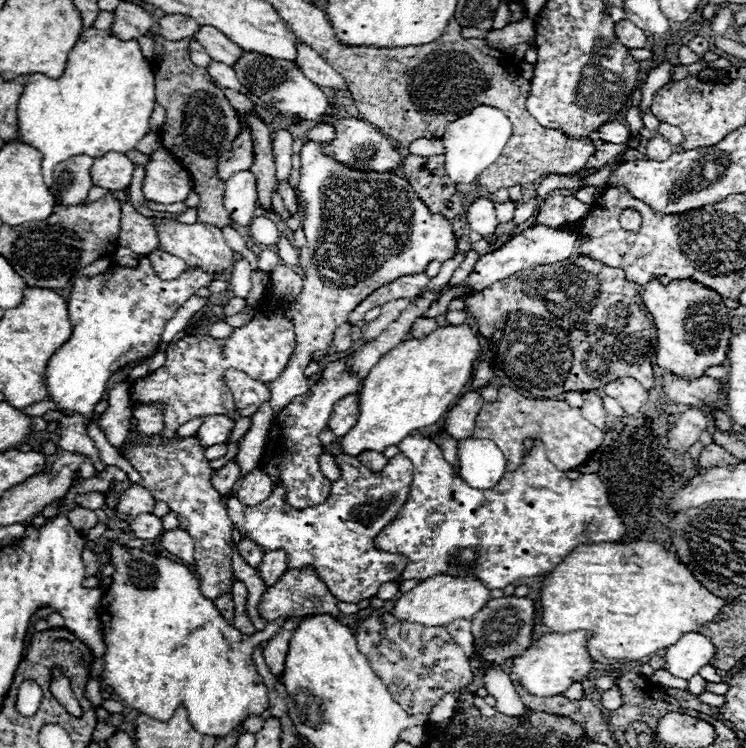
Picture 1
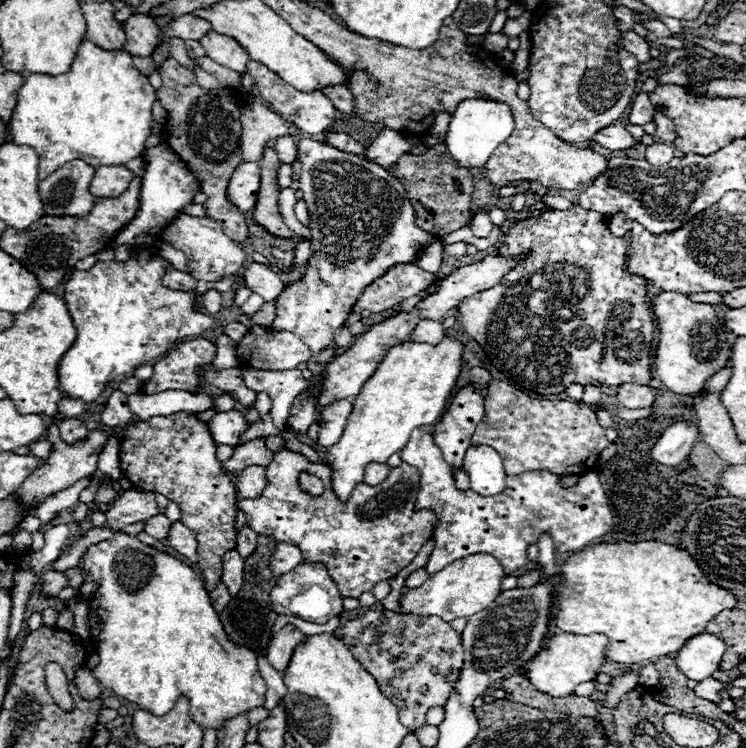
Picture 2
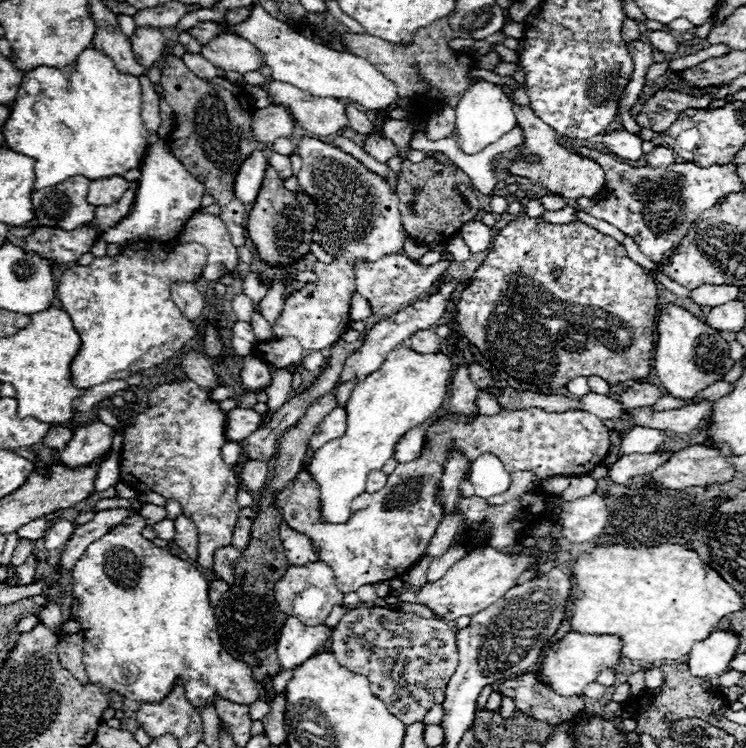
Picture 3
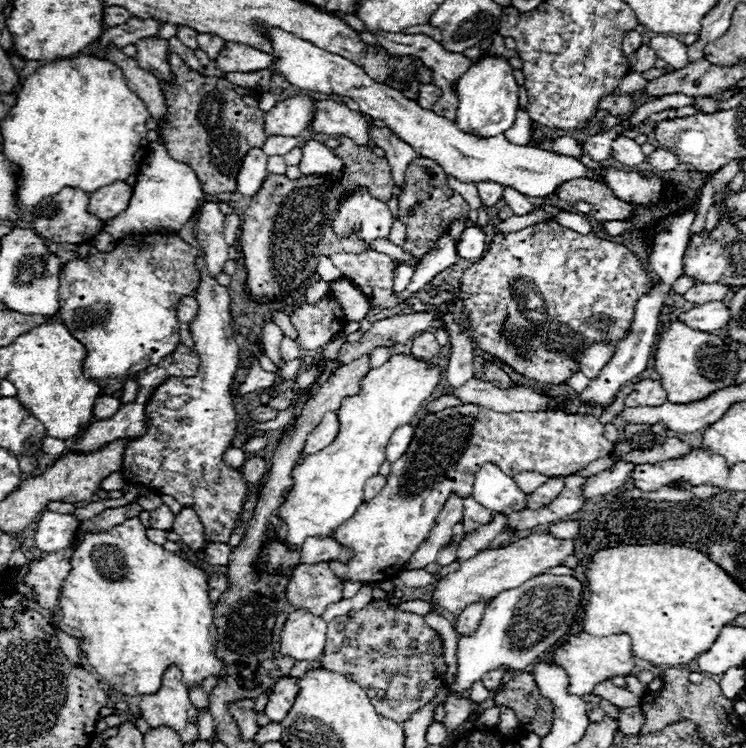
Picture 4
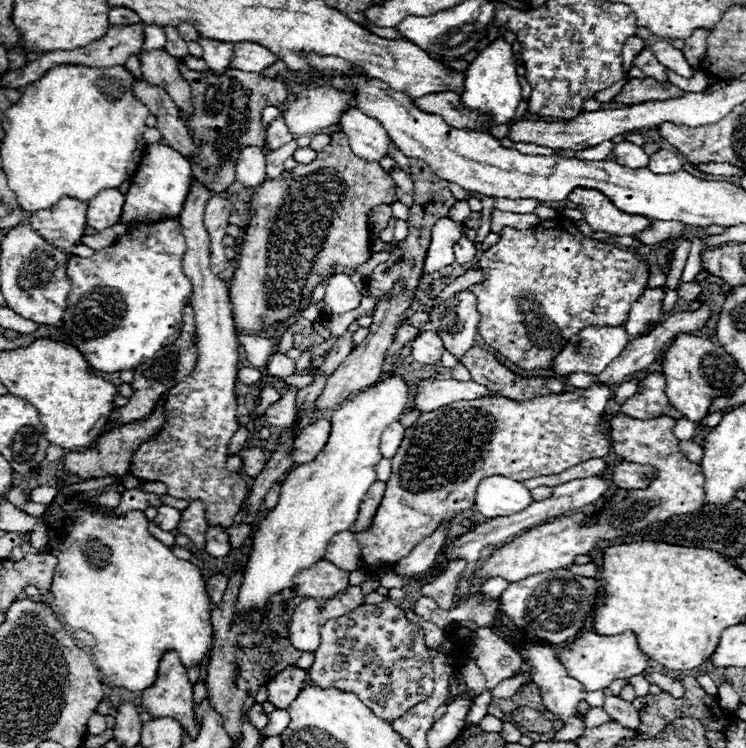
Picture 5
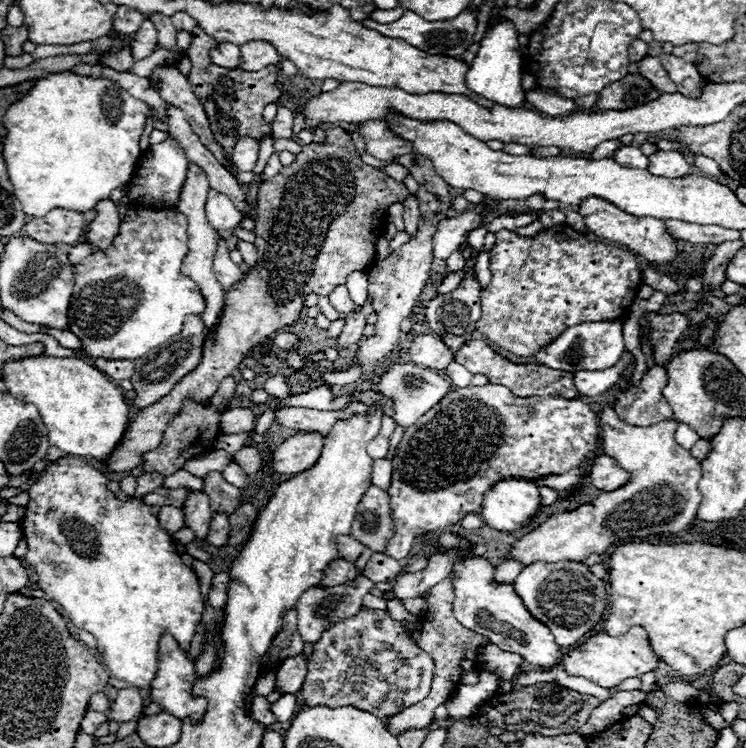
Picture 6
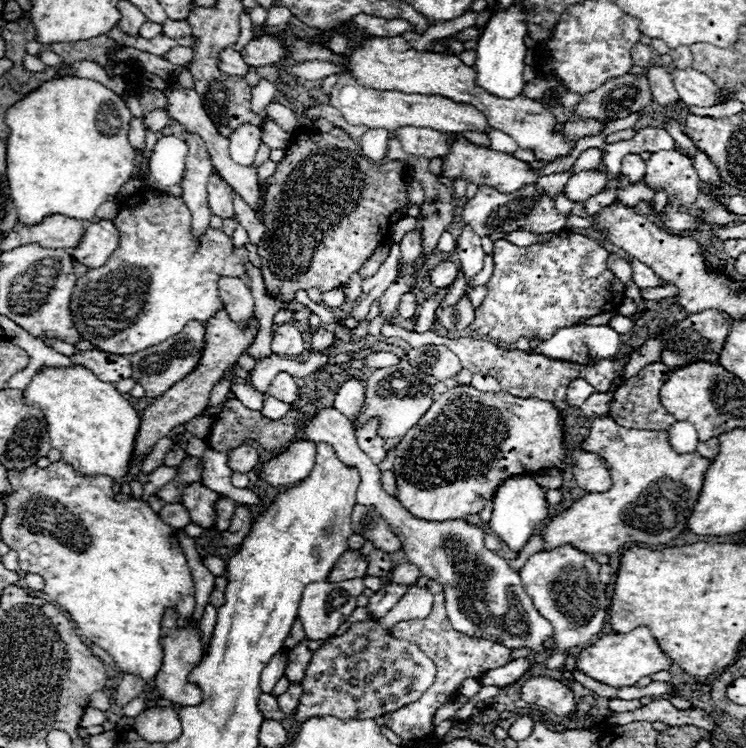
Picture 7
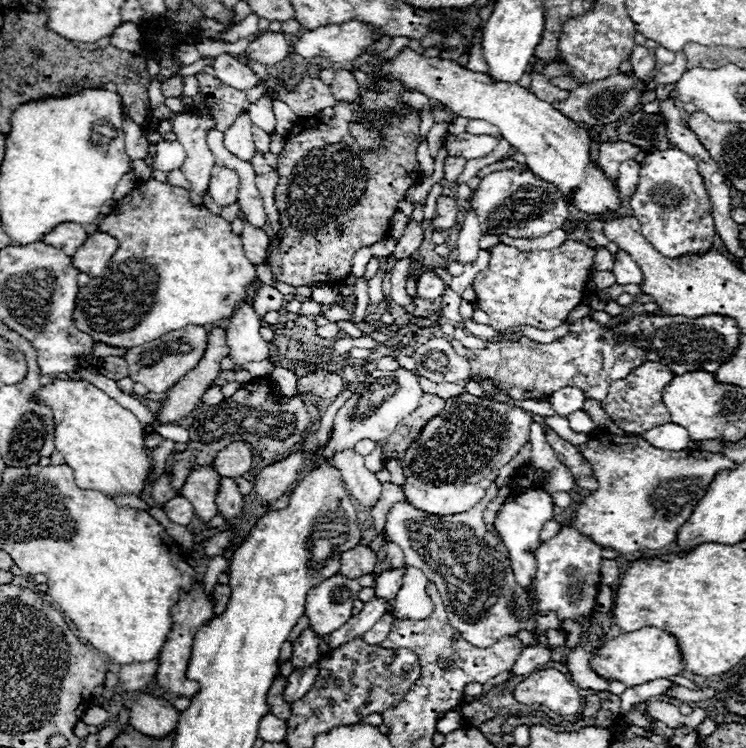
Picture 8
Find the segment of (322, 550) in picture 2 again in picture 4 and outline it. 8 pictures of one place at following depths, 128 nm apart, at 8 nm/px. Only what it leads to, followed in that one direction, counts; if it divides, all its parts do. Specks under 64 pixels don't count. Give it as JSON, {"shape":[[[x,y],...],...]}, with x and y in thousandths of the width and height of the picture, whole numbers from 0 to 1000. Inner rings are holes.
{"shape":[[[617,540],[571,553],[555,570],[555,586],[542,610],[525,618],[515,658],[499,674],[485,674],[483,684],[448,711],[448,719],[469,730],[475,743],[469,754],[442,751],[442,759],[458,775],[501,778],[531,773],[579,709],[595,671],[606,660],[627,666],[635,634],[651,618],[665,620],[681,636],[697,631],[759,636],[802,612],[818,610],[820,602],[823,594],[810,586],[807,567],[794,553],[759,553],[751,545],[673,553],[638,540]]]}

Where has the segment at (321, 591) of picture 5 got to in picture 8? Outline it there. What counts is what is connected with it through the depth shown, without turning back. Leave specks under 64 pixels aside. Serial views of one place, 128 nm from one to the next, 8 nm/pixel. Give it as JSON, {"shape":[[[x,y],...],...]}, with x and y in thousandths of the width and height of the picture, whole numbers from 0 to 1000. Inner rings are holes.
{"shape":[[[475,730],[472,735],[458,741],[456,767],[466,773],[483,773],[488,767],[499,767],[504,759],[504,743],[493,730]]]}

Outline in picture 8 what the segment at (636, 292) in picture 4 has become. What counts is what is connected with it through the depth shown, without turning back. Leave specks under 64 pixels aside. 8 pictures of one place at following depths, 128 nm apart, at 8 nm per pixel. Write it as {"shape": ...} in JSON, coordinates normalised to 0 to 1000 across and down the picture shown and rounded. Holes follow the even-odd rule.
{"shape":[[[759,321],[743,334],[697,337],[686,329],[668,324],[654,332],[654,356],[635,369],[635,390],[643,414],[657,422],[657,436],[676,444],[684,436],[716,436],[724,441],[740,441],[751,436],[761,417],[772,412],[783,396],[788,361],[796,353],[799,334]]]}

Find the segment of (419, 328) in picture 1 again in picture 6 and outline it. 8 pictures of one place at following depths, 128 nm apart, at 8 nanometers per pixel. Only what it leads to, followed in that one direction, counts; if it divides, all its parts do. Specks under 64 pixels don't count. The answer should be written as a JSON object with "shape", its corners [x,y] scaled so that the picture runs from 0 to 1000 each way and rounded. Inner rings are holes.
{"shape":[[[563,447],[550,460],[550,479],[558,489],[576,495],[598,495],[603,484],[609,484],[609,473],[582,449]]]}

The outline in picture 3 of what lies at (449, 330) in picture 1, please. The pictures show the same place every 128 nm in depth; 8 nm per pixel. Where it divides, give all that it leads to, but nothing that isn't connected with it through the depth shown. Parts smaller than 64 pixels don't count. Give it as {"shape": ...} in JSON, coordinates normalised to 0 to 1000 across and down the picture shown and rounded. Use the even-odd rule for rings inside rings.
{"shape":[[[531,465],[531,471],[520,471],[515,487],[504,497],[499,497],[499,503],[477,513],[469,535],[461,540],[464,559],[466,559],[461,583],[456,588],[445,588],[434,594],[434,599],[421,604],[413,620],[416,636],[429,650],[429,690],[434,698],[464,698],[472,690],[472,679],[469,679],[472,668],[488,658],[493,631],[509,628],[517,620],[517,615],[525,612],[534,586],[550,572],[571,564],[592,543],[601,524],[603,497],[606,497],[606,484],[601,476],[590,471],[579,476],[568,476],[552,471],[550,465]]]}

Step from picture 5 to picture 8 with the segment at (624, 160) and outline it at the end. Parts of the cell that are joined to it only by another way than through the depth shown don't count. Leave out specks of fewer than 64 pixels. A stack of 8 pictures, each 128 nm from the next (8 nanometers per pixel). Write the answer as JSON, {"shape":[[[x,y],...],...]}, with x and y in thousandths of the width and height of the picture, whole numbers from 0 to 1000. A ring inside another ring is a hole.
{"shape":[[[842,214],[842,217],[831,219],[831,233],[826,238],[826,249],[828,249],[834,262],[847,262],[853,257],[855,238],[858,238],[855,227],[858,227],[858,219],[850,217],[850,214]]]}

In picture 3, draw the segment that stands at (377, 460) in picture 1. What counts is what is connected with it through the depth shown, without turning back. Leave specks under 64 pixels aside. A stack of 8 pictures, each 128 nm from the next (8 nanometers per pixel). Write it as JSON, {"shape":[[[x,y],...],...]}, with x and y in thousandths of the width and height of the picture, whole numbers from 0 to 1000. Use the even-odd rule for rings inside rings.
{"shape":[[[496,631],[493,634],[493,642],[491,642],[491,658],[507,658],[509,652],[515,652],[520,636],[515,631]]]}

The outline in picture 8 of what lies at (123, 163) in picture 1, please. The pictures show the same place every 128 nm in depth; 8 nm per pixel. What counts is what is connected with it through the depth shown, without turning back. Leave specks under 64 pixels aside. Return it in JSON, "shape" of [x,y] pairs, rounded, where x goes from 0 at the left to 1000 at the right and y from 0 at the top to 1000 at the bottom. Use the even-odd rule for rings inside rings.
{"shape":[[[126,310],[113,324],[113,332],[107,332],[102,342],[97,342],[97,353],[102,361],[118,366],[121,372],[129,372],[137,366],[145,348],[155,337],[155,332],[158,332],[158,324],[150,316]]]}

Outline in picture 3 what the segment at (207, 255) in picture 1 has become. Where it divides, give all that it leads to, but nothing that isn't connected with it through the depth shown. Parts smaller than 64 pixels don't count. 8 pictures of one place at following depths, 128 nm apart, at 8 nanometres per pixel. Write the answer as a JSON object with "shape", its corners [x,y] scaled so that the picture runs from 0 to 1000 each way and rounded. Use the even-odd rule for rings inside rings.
{"shape":[[[263,283],[241,307],[241,324],[265,324],[279,334],[279,350],[271,364],[276,374],[295,374],[300,364],[311,364],[319,356],[316,329],[311,329],[300,297],[287,286]]]}

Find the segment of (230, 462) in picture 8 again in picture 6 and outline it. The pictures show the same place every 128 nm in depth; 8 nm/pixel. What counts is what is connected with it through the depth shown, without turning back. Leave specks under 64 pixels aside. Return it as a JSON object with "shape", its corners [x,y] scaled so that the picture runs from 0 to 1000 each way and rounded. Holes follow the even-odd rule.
{"shape":[[[327,596],[319,604],[314,604],[314,618],[330,631],[330,634],[343,634],[351,626],[351,610],[343,599]]]}

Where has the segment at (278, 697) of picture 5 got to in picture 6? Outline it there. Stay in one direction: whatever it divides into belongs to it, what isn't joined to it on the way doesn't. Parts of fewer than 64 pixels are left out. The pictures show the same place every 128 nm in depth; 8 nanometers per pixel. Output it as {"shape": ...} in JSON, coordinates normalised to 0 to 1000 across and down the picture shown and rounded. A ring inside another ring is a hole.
{"shape":[[[391,877],[375,888],[370,898],[370,920],[375,920],[378,928],[397,928],[405,920],[405,912],[410,906],[410,877]]]}

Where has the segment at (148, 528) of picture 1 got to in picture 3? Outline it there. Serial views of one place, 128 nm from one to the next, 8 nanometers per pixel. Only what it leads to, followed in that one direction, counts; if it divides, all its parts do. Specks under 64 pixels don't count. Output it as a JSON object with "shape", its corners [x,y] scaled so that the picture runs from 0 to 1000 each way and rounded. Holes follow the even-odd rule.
{"shape":[[[217,695],[217,698],[212,698],[206,703],[206,711],[217,722],[231,722],[231,717],[233,717],[233,698],[231,695]]]}

